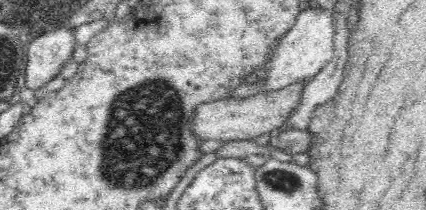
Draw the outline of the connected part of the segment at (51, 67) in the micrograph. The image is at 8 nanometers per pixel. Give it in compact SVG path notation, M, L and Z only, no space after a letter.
M60 27L56 31L41 32L26 46L26 85L37 90L52 81L62 65L72 58L74 27Z

